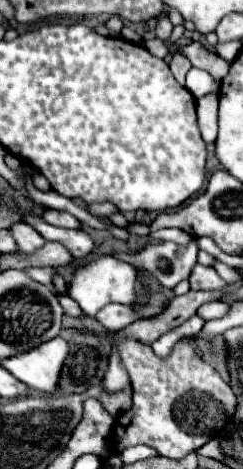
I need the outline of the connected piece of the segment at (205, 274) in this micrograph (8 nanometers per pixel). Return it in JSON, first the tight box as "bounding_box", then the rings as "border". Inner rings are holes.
{"bounding_box":[190,263,226,289],"border":[[[196,263],[190,271],[190,287],[192,289],[222,289],[226,283],[218,277],[212,267],[204,267]]]}

